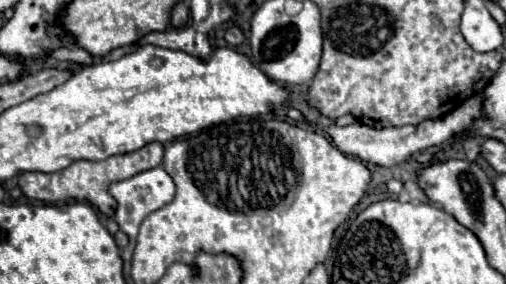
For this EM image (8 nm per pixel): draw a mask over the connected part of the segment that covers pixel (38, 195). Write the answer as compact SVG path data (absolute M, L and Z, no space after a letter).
M151 142L145 148L131 152L131 154L121 154L121 156L111 156L103 162L89 162L89 160L79 160L73 162L69 168L55 172L55 174L43 174L43 172L23 172L19 174L19 186L23 194L31 200L41 200L41 202L61 202L61 200L81 200L87 202L95 208L99 208L103 214L113 216L117 202L109 194L109 184L117 180L131 178L143 170L159 166L163 160L163 144L161 142Z

